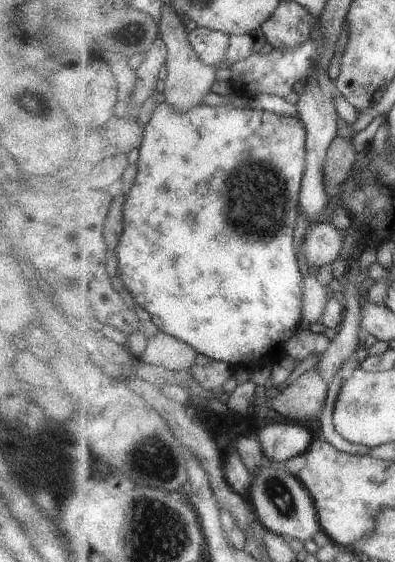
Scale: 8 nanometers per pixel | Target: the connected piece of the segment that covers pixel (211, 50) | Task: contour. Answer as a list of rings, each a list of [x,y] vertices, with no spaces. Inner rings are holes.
[[[198,26],[190,32],[191,43],[195,46],[199,57],[210,66],[219,67],[224,57],[228,55],[232,35]]]

